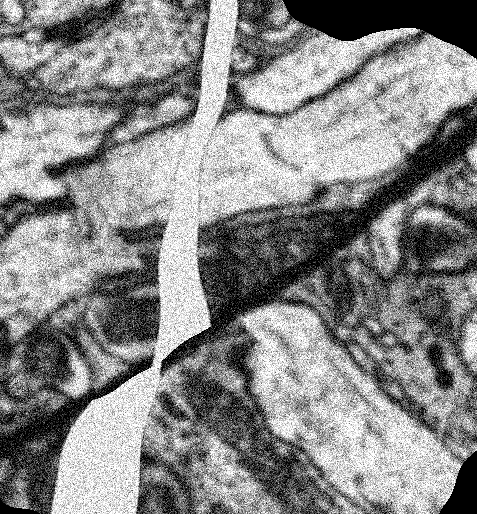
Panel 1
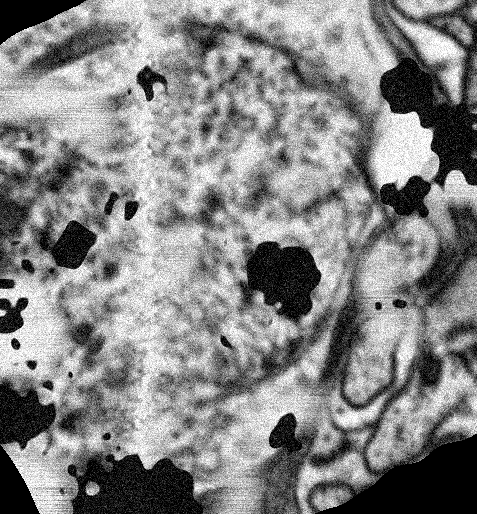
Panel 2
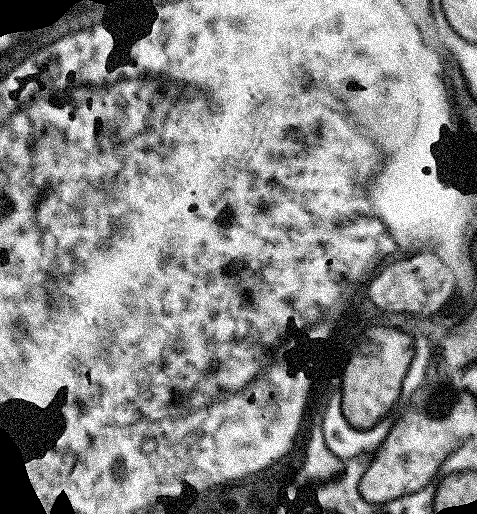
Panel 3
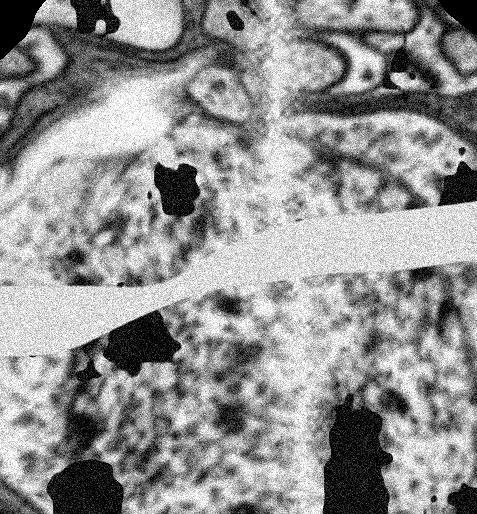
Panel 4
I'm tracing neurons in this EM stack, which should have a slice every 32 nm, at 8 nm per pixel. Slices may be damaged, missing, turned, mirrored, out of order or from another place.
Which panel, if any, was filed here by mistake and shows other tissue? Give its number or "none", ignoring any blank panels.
1

